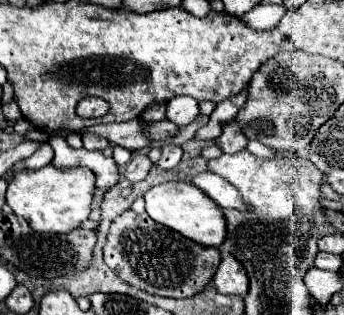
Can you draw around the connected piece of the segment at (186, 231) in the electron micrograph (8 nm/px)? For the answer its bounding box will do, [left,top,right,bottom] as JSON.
[143,181,227,249]

